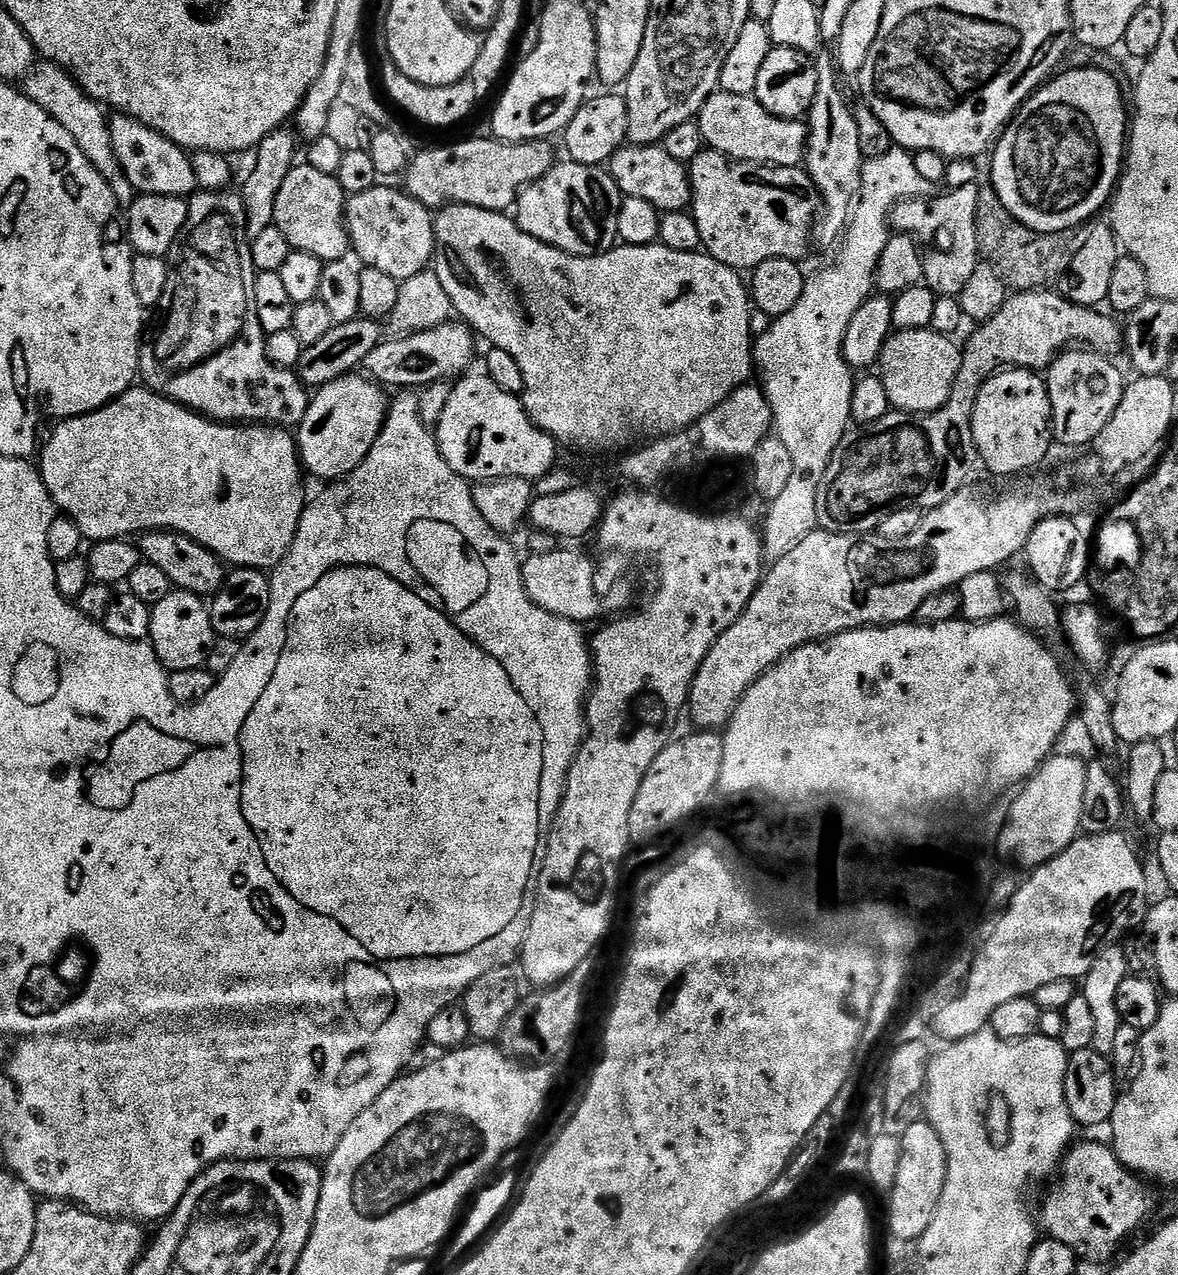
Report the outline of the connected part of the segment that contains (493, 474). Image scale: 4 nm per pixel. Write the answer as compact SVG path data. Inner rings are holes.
M487 374L472 375L453 383L446 410L434 427L444 461L469 482L502 480L506 476L535 482L555 469L558 445L529 418L523 399L506 394Z

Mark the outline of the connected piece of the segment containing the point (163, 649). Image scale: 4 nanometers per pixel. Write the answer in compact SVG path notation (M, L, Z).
M173 590L162 602L151 605L150 634L148 640L158 654L161 665L168 672L203 668L210 658L210 650L218 639L212 625L209 605L192 592Z

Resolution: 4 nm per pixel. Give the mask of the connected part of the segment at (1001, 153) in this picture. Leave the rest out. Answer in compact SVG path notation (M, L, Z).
M1100 68L1063 72L1053 75L1020 105L991 153L990 183L998 198L1002 198L1002 206L1035 232L1057 232L1091 221L1091 216L1111 201L1126 160L1130 112L1124 109L1119 82Z

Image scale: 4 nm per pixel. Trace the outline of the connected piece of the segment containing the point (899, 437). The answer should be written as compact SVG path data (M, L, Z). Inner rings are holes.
M1037 290L1034 292L1016 292L1009 295L1005 300L1002 310L998 310L998 314L994 314L989 320L983 321L979 325L980 328L968 340L968 345L963 345L962 355L960 357L960 369L958 370L958 378L954 382L954 386L950 390L950 398L936 412L925 412L923 414L913 414L910 412L897 412L889 410L886 415L878 422L874 422L871 426L864 426L856 430L850 430L842 438L842 442L838 442L838 450L834 450L834 454L830 458L830 466L826 470L826 478L820 484L820 493L818 494L818 525L825 532L843 532L845 534L872 534L881 527L882 520L876 512L889 516L903 508L919 508L927 510L942 506L942 502L946 502L954 494L958 494L958 490L969 487L973 483L972 480L976 476L976 464L981 463L980 455L976 449L974 442L974 434L972 433L972 411L974 410L974 402L978 398L980 388L989 380L991 376L995 376L997 372L1009 368L1031 368L1033 370L1047 369L1048 365L1056 359L1057 355L1073 346L1083 346L1091 351L1101 354L1113 354L1112 352L1121 351L1122 348L1122 328L1111 320L1111 315L1103 316L1100 310L1096 308L1083 308L1081 304L1072 304L1064 296L1060 295L1056 290Z

